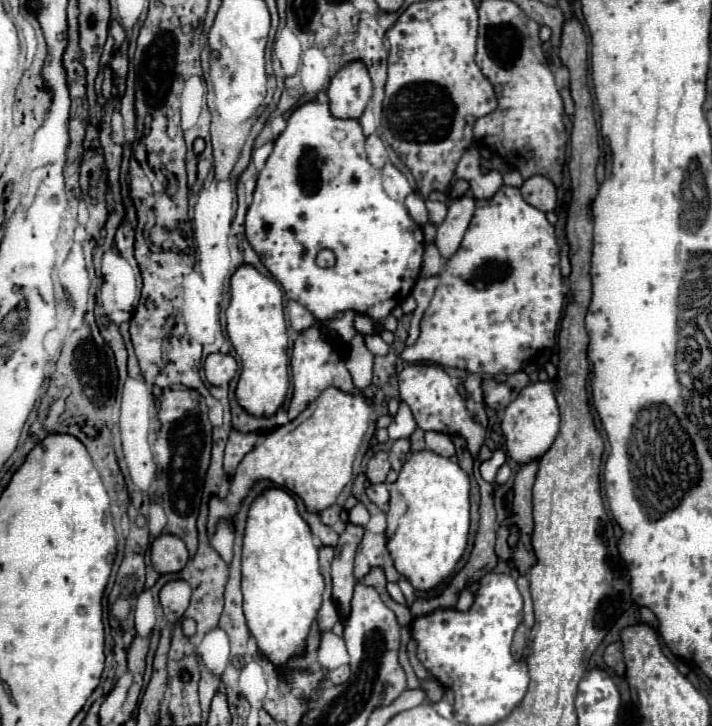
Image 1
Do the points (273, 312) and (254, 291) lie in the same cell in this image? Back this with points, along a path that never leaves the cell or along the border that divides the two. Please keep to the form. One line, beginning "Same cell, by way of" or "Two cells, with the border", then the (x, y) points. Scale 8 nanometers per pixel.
Same cell, by way of (256, 315)

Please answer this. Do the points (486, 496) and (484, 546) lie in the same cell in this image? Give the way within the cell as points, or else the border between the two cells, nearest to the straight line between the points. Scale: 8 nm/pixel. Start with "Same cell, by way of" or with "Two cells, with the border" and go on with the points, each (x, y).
Same cell, by way of (487, 521)

